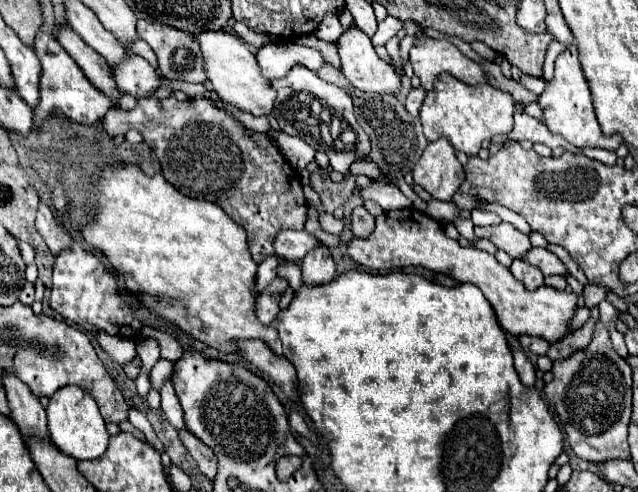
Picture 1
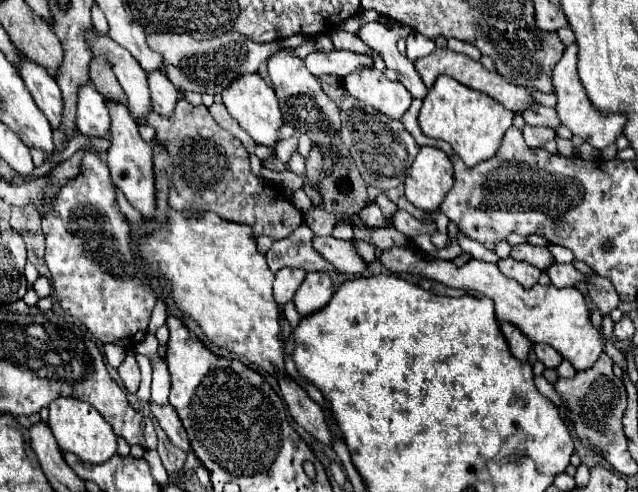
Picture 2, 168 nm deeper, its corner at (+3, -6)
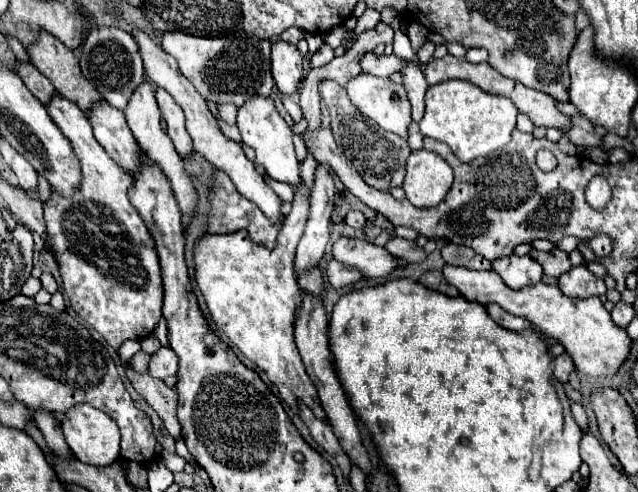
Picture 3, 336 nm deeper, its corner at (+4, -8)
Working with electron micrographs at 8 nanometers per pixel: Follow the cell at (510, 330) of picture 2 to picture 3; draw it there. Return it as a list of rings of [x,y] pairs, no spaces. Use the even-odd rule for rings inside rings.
[[[486,304],[486,310],[488,310],[488,316],[498,322],[502,328],[510,328],[510,330],[524,330],[530,326],[530,322],[526,318],[518,318],[514,314],[508,314],[506,310],[502,310],[498,304]]]

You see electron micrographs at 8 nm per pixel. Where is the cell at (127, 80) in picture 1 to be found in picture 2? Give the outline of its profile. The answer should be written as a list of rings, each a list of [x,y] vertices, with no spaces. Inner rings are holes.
[[[161,70],[147,72],[147,84],[151,90],[151,106],[161,116],[171,116],[175,102],[179,98],[179,92],[175,86],[167,80],[167,76]]]

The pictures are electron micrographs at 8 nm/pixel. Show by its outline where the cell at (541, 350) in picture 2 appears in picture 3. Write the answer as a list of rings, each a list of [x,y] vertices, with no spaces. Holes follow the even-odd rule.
[[[564,352],[564,354],[560,354],[560,356],[556,356],[556,360],[554,360],[554,376],[562,382],[562,384],[566,384],[568,382],[568,376],[574,372],[574,362],[572,362],[572,358]]]

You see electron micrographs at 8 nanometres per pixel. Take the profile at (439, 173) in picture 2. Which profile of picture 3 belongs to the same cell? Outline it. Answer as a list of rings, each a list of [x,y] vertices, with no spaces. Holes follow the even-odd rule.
[[[412,152],[406,162],[402,190],[414,206],[436,206],[452,186],[452,168],[434,152]]]

